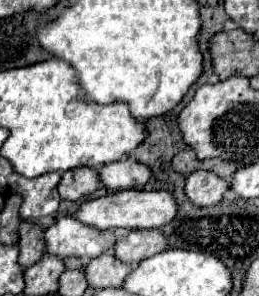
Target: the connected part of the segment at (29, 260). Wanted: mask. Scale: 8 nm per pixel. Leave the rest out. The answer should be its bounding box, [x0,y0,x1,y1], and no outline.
[18,221,44,269]

